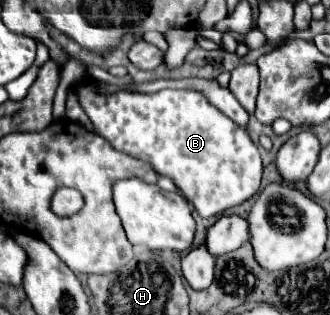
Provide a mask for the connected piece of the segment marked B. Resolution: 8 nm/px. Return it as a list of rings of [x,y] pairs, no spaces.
[[[98,81],[76,85],[80,103],[90,117],[96,135],[104,137],[116,151],[132,155],[140,161],[150,163],[158,175],[170,177],[176,189],[194,205],[200,217],[222,215],[226,209],[236,207],[250,199],[260,189],[262,179],[262,157],[258,145],[252,141],[246,127],[234,123],[220,109],[216,109],[202,91],[198,89],[162,89],[156,93],[132,93],[116,91],[104,95],[98,91]]]

